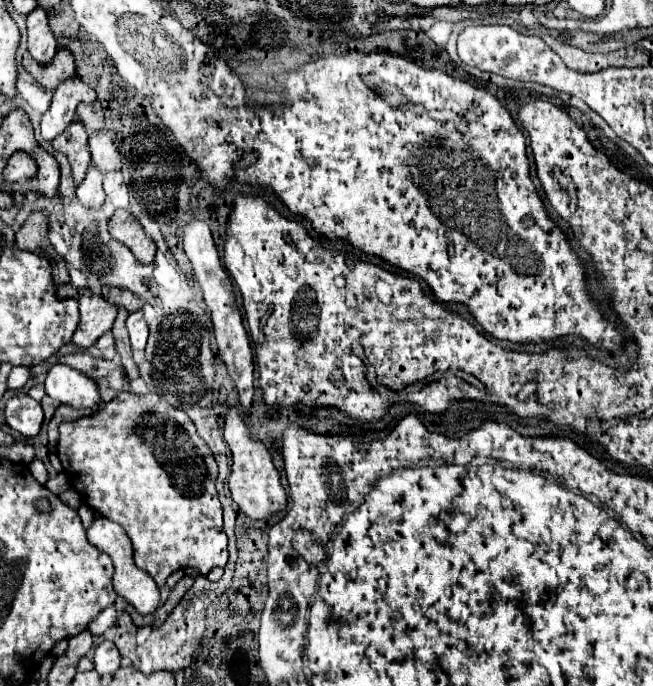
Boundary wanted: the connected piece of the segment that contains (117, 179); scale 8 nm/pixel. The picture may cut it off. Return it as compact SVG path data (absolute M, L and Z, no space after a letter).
M121 172L107 174L103 180L103 188L105 188L105 194L115 208L127 208L129 206L129 194L127 194L127 186L123 182Z

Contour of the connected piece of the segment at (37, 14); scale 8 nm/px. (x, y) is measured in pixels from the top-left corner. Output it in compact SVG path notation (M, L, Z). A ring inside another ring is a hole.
M35 8L27 16L27 46L29 54L39 62L39 64L49 64L53 56L57 54L57 42L49 30L47 24L47 14L43 8Z

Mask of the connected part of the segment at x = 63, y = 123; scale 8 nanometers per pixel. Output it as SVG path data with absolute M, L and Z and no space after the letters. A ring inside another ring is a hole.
M79 78L65 80L55 90L53 102L41 118L41 136L45 140L53 140L55 136L59 136L73 122L77 104L79 102L91 104L95 100L97 100L95 90L89 88L87 84L83 84Z

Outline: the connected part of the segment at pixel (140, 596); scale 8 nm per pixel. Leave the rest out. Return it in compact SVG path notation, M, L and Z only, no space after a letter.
M95 518L93 524L87 528L87 540L89 540L95 548L99 548L99 550L103 550L105 554L111 556L113 568L115 568L115 572L113 572L113 588L115 588L115 592L117 592L121 598L125 598L141 616L153 614L153 612L157 610L157 606L159 606L159 588L157 588L155 580L153 580L147 572L143 572L143 570L139 570L139 568L135 566L131 540L127 538L125 530L123 530L119 524L107 520L107 518Z

